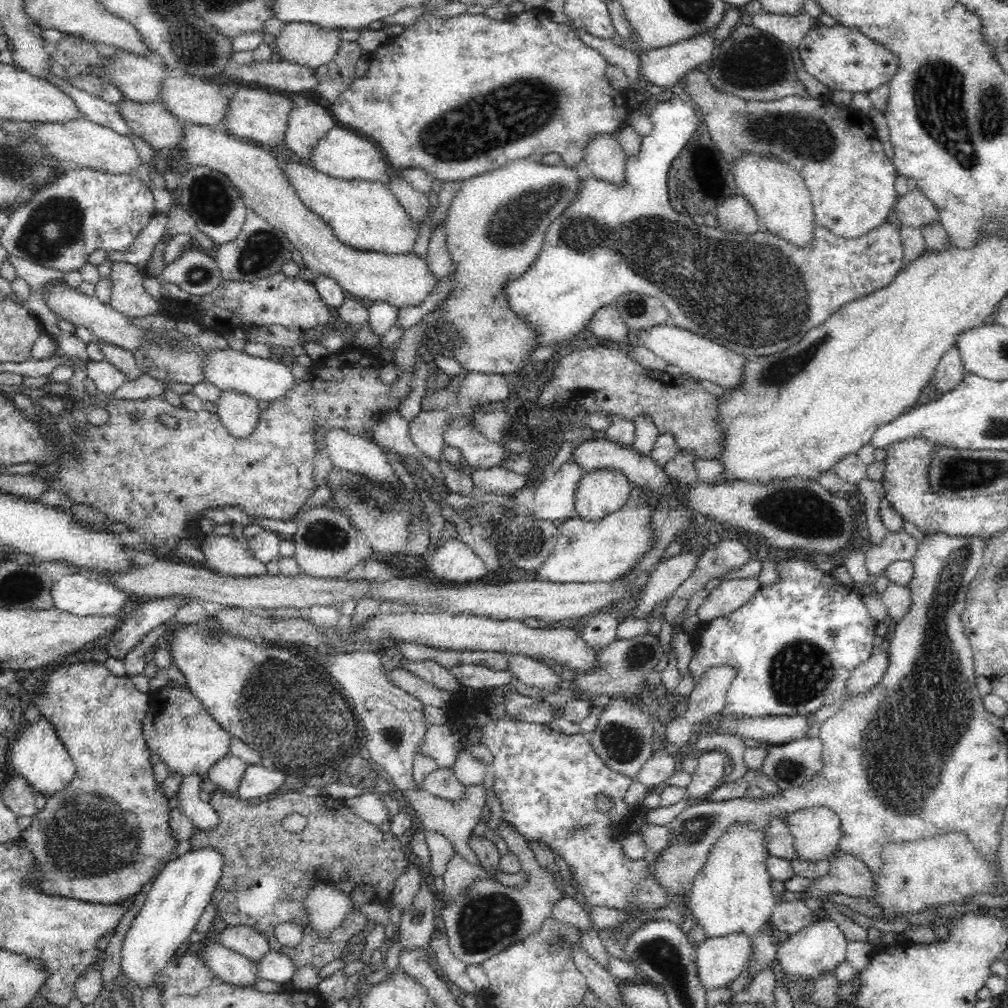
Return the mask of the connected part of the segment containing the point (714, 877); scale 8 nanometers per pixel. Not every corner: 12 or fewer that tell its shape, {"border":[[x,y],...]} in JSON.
{"border":[[730,826],[686,908],[706,941],[753,943],[777,906],[765,830]]}

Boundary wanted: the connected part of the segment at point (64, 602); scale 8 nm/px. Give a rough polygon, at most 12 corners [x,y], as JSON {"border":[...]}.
{"border":[[79,573],[53,583],[55,608],[78,618],[116,618],[127,593]]}

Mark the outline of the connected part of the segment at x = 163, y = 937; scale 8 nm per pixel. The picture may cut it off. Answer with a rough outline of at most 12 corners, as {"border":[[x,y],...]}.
{"border":[[217,850],[171,858],[122,944],[144,992],[190,940],[223,870]]}

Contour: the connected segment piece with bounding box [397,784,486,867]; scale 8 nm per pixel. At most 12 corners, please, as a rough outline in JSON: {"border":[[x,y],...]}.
{"border":[[466,786],[466,796],[446,802],[428,791],[404,789],[402,805],[431,837],[480,866],[470,847],[486,793]]}

